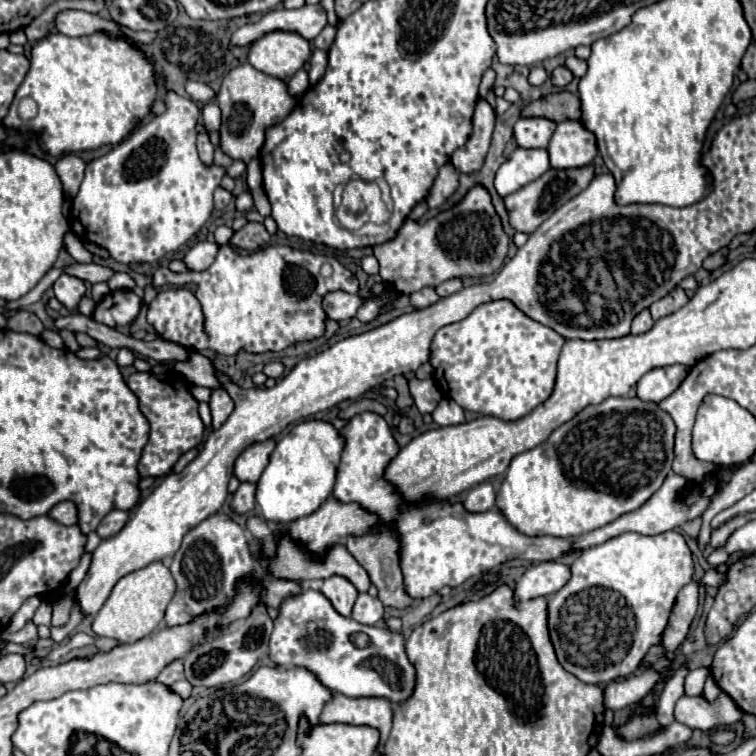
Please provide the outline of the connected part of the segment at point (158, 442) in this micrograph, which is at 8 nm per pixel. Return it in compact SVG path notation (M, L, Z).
M133 372L127 380L127 386L139 398L139 408L151 424L149 442L143 448L139 460L141 476L163 476L169 474L173 464L179 460L181 450L191 450L203 440L203 422L199 416L199 400L191 394L189 382L177 374L151 374L151 372Z

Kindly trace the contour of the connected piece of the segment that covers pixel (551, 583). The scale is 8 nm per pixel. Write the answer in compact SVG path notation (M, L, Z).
M539 562L527 568L521 580L515 584L515 602L537 596L551 596L571 578L569 570L563 570L563 562Z

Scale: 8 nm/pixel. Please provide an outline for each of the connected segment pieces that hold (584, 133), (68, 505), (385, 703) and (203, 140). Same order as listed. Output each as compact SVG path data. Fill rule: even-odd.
M563 120L547 146L553 168L579 168L597 156L597 138L579 120Z
M59 502L57 506L51 508L49 516L59 522L59 524L65 524L65 526L71 526L71 524L77 524L77 508L73 502Z
M331 692L331 700L323 706L319 722L343 722L355 726L377 728L385 742L391 730L391 702L387 698L349 698Z
M199 134L197 136L197 152L199 152L199 158L205 166L211 166L213 164L213 150L215 146L209 142L209 136L207 134Z

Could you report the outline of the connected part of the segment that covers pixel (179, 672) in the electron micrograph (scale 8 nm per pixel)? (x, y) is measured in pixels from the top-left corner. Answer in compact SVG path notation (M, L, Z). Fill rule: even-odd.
M175 660L175 662L171 662L171 664L157 676L157 682L163 682L163 684L171 686L173 682L183 680L183 678L185 678L185 676L183 676L183 662L181 662L181 660Z

